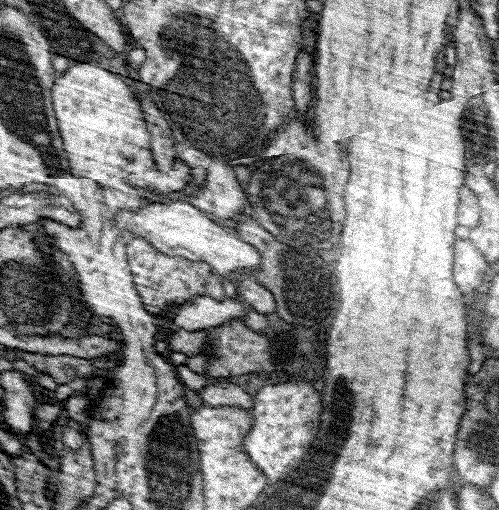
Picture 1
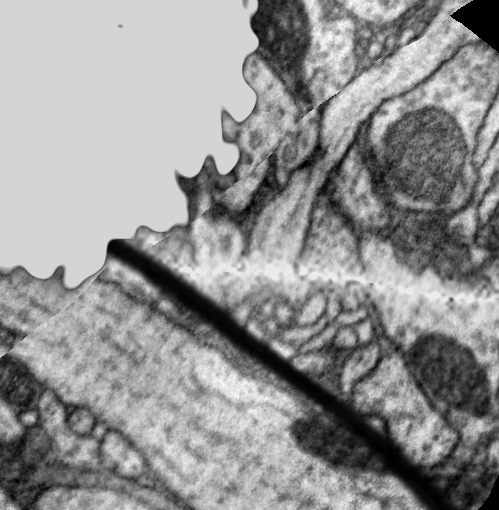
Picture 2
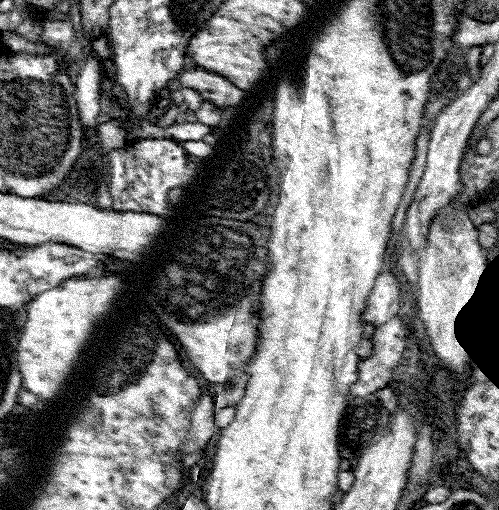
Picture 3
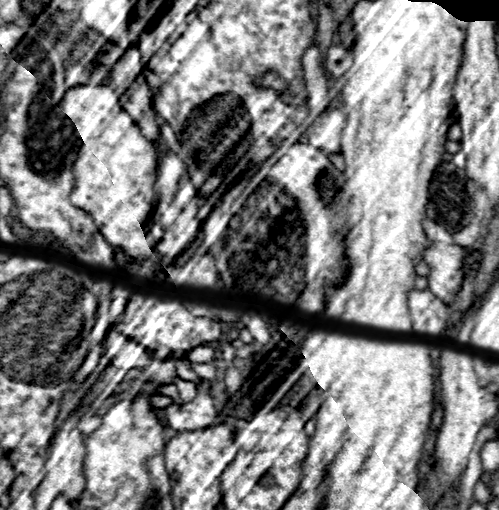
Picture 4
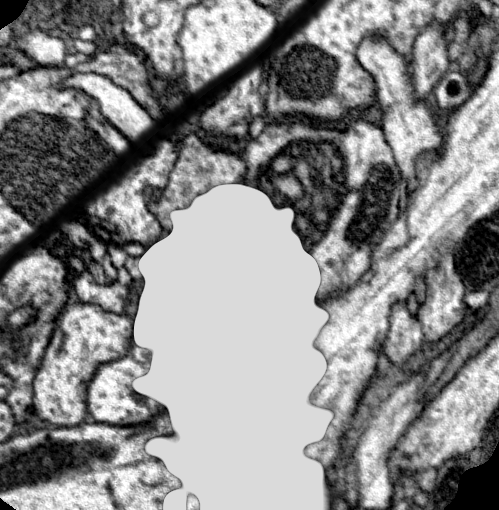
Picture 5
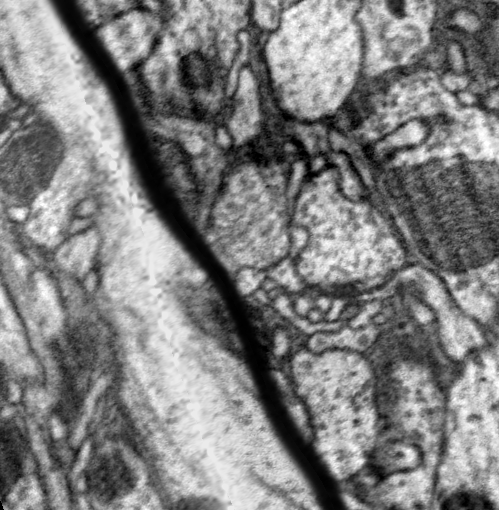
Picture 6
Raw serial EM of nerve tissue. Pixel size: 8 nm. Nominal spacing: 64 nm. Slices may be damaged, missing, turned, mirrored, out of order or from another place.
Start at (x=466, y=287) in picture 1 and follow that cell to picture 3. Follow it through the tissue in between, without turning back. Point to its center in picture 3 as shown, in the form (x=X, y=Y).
(x=384, y=304)

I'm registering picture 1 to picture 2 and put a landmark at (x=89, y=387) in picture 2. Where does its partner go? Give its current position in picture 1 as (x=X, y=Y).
(x=435, y=191)

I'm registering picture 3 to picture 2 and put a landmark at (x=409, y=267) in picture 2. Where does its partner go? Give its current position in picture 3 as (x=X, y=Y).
(x=123, y=97)

